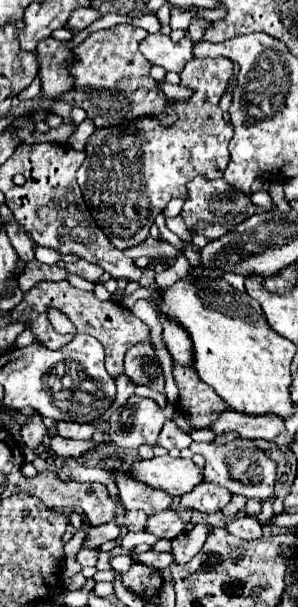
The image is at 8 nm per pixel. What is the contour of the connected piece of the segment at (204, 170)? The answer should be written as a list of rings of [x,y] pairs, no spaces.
[[[192,57],[192,61],[184,67],[180,73],[182,85],[190,87],[194,93],[188,99],[176,99],[172,101],[172,109],[176,109],[178,119],[176,125],[170,125],[164,129],[156,117],[140,117],[140,121],[130,121],[126,131],[120,131],[118,127],[110,129],[98,129],[90,135],[86,143],[86,159],[82,167],[78,169],[78,185],[82,189],[84,201],[98,223],[98,227],[108,235],[110,243],[118,249],[134,247],[142,243],[148,237],[148,231],[156,219],[158,213],[168,205],[170,199],[180,197],[188,199],[188,181],[194,177],[204,179],[220,179],[224,175],[224,169],[228,165],[228,143],[232,139],[232,125],[224,121],[222,109],[218,107],[218,101],[228,85],[228,79],[234,73],[234,61],[228,61],[228,57]]]

